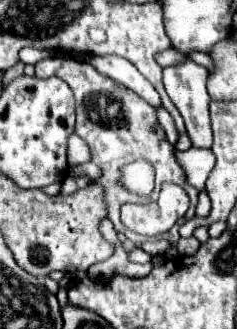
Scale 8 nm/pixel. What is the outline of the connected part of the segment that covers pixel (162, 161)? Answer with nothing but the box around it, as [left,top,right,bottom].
[36,58,198,246]

